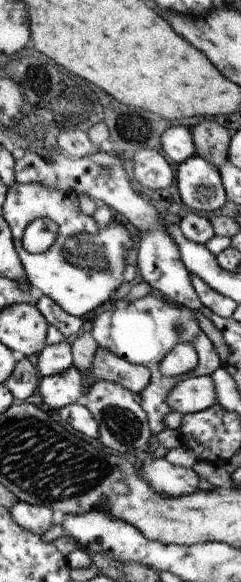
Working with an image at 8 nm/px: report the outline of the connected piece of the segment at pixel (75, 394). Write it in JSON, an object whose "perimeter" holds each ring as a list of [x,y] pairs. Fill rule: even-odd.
{"perimeter":[[[72,367],[60,374],[41,377],[38,394],[48,407],[56,412],[68,405],[78,402],[83,391],[88,387],[88,380]]]}

